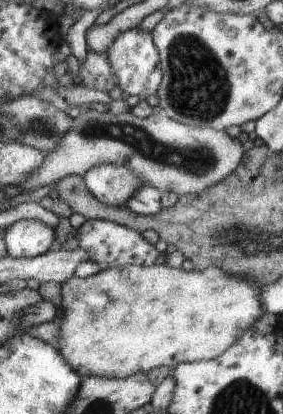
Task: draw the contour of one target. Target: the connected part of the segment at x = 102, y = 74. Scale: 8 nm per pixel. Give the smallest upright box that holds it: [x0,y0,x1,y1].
[74,49,118,92]

